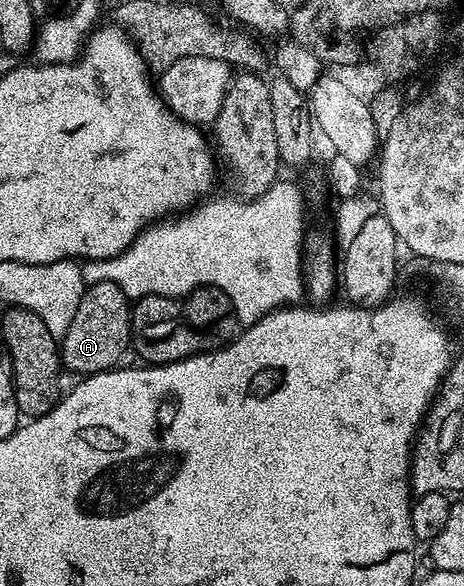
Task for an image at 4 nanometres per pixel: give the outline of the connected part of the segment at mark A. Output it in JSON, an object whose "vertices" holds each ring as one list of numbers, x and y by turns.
{"vertices":[[105,280,89,285,80,298,80,306,76,309,76,318,72,318,72,326,68,326,68,334,60,341,60,355,63,369,67,373,79,372,85,378,96,372,111,371,125,354,130,342,130,297,120,290,118,284]]}

